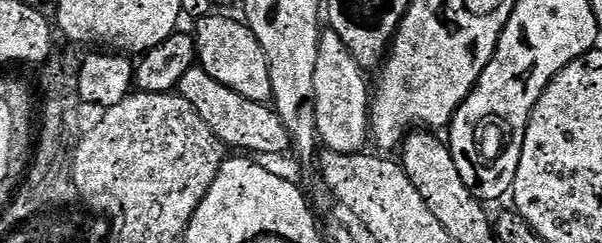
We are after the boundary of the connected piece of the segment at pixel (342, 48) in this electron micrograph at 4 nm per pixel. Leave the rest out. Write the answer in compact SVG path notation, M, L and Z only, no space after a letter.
M326 31L319 36L318 50L316 51L316 127L318 140L327 149L338 153L357 153L365 150L368 145L370 132L370 102L371 90L366 90L367 74L358 65L358 60L348 51L348 43L340 39L332 31Z

